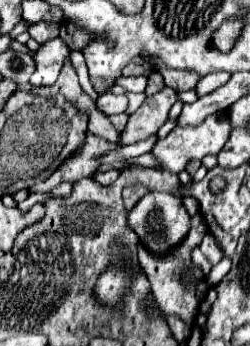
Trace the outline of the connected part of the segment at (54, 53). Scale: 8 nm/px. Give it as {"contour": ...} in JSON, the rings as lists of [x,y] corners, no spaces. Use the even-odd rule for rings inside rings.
{"contour":[[[52,38],[46,44],[42,44],[32,56],[36,70],[30,78],[30,84],[32,86],[52,86],[60,74],[60,68],[68,52],[70,48],[62,42],[62,38]]]}

